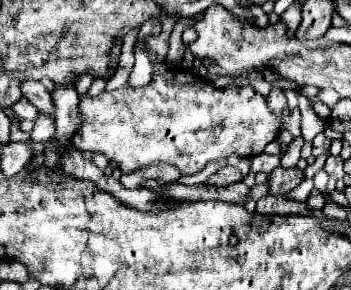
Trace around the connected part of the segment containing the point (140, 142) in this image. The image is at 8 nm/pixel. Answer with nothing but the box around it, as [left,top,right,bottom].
[75,56,281,176]

